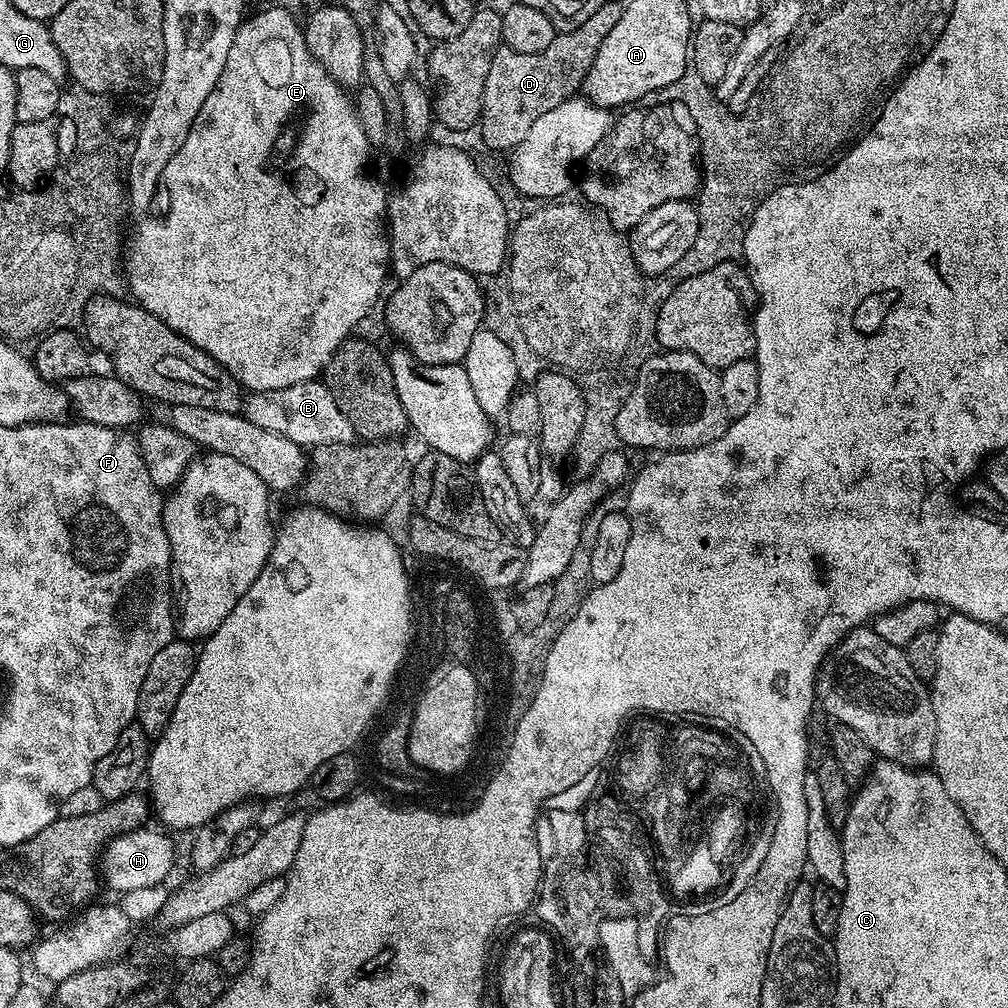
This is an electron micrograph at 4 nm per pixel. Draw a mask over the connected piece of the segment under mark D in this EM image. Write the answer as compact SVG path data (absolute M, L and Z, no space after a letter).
M605 2L574 30L556 35L554 42L542 50L542 54L518 54L507 46L497 48L490 62L490 74L486 74L486 86L482 94L482 110L478 133L488 148L507 153L518 146L530 126L549 110L562 102L573 99L581 91L590 66L598 54L598 46L606 42L606 34L614 30L618 18L622 18L624 4Z

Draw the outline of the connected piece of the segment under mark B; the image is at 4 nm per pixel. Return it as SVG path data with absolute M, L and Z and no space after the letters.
M316 379L298 382L282 390L245 395L242 400L242 415L254 422L254 426L262 426L262 430L282 434L301 446L352 442L352 427L345 424L344 417L336 412L332 398L324 392L324 388L319 388Z

